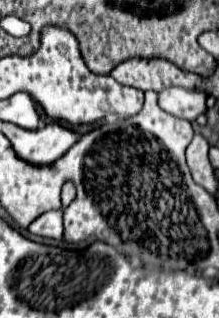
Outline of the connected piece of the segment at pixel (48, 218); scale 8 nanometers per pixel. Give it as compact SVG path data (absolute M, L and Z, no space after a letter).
M61 210L45 212L29 226L31 234L45 236L45 238L63 238L63 214Z

